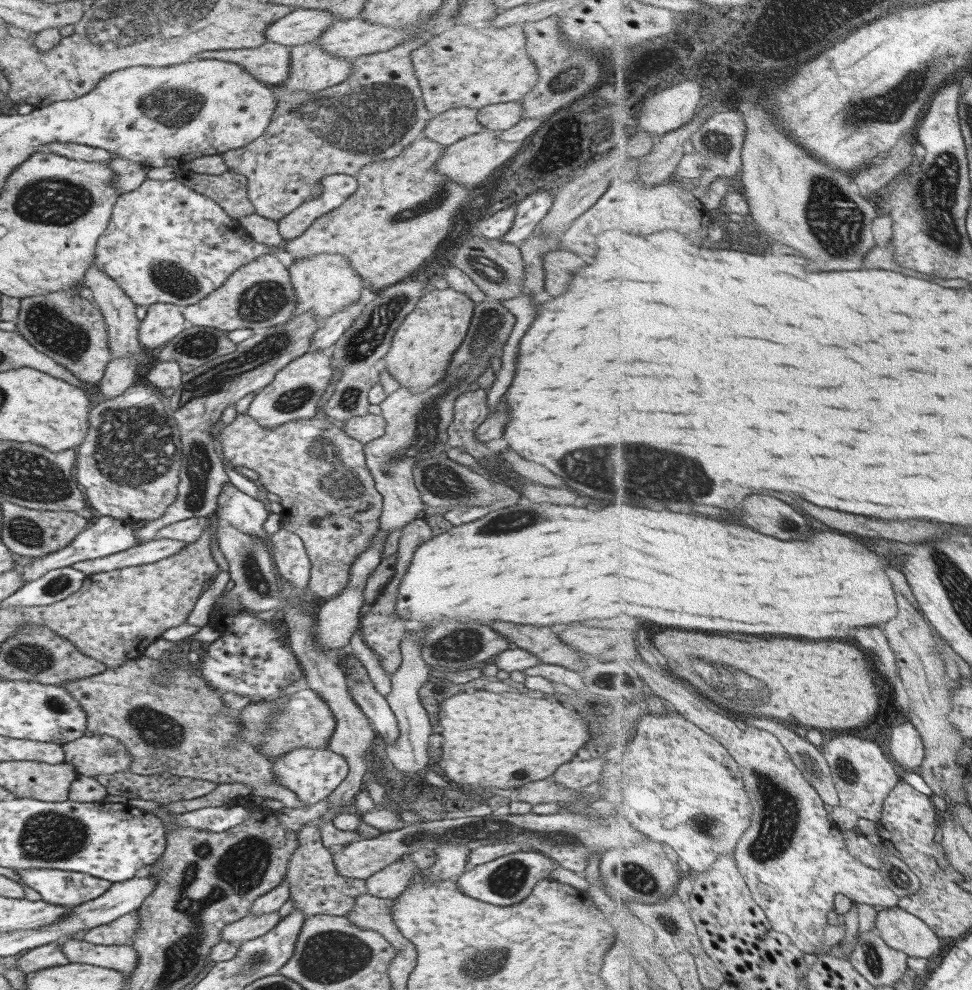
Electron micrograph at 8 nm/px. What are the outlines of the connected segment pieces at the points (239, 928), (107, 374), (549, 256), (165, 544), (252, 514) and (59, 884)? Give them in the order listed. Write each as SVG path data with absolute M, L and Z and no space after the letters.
M277 912L255 916L247 913L243 918L224 926L220 932L220 941L242 943L263 936L280 919Z
M122 356L110 360L97 384L99 395L103 400L117 397L125 389L134 385L135 374L134 358Z
M553 250L543 254L543 273L545 290L551 296L559 296L571 274L575 274L577 268L581 268L585 262L577 258L573 252L567 250Z
M153 538L150 541L135 544L131 548L115 554L74 562L69 567L79 570L84 575L96 575L100 572L107 572L108 570L115 570L124 566L137 566L157 562L162 558L179 553L186 545L180 540Z
M227 481L222 484L216 503L215 514L219 521L227 521L227 524L233 526L235 530L261 539L271 556L269 551L271 535L263 530L268 512L261 500L249 497Z
M27 868L27 870L14 870L13 872L22 884L35 890L41 900L66 907L93 900L111 886L111 882L95 878L90 874L63 870Z

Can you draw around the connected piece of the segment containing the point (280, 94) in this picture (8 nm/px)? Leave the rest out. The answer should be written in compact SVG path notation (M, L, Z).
M425 32L413 35L405 44L355 57L350 62L350 73L345 80L319 92L273 88L276 107L263 134L246 145L221 154L229 171L242 174L247 179L246 195L254 206L254 212L263 218L277 221L310 200L319 191L317 182L324 176L346 174L355 177L366 164L395 158L408 143L419 138L431 114L424 108L409 53L435 34Z

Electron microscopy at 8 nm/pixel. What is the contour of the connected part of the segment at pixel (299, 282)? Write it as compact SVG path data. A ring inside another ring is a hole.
M319 254L293 261L289 265L288 274L297 303L291 319L309 311L320 325L337 311L356 302L364 286L349 266L349 261L340 255Z

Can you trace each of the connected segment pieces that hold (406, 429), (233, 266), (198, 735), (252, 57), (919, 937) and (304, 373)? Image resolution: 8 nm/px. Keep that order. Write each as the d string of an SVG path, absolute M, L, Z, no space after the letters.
M487 299L474 306L467 332L452 354L439 383L421 393L411 393L407 387L399 387L386 396L378 404L384 420L384 433L362 445L364 463L374 480L375 490L382 496L378 529L383 530L386 536L409 524L410 520L415 519L415 514L425 508L414 485L412 466L417 461L444 455L447 449L446 428L452 419L454 399L463 392L473 391L471 384L475 384L479 375L489 366L489 358L495 354L501 356L498 352L501 352L515 323L509 310L498 301Z
M176 178L162 181L145 179L138 187L118 195L112 206L106 229L97 239L93 265L107 275L135 306L156 303L183 308L211 295L224 285L226 279L240 266L265 254L279 254L289 240L282 238L281 245L267 247L259 244L214 201L180 183Z
M143 654L134 658L133 660L128 660L124 662L118 668L109 668L95 676L87 678L78 678L77 680L66 680L62 684L55 684L58 687L63 687L77 702L81 705L83 712L86 714L85 728L87 731L93 735L106 735L113 739L117 739L119 743L123 746L123 749L127 751L129 755L129 772L133 774L159 774L161 772L167 772L169 774L177 776L185 776L187 778L193 779L205 779L209 782L215 782L215 785L221 785L226 783L239 783L245 784L249 790L251 790L251 796L258 796L265 799L276 799L277 801L283 803L284 807L290 809L298 809L305 807L297 797L295 793L281 787L281 785L275 785L274 780L272 780L272 771L271 771L271 761L267 760L264 756L257 754L255 749L251 744L239 740L237 735L241 731L241 722L240 720L240 711L232 711L228 709L223 703L221 698L217 696L215 691L212 691L205 683L204 680L200 677L198 673L198 667L188 664L186 667L175 667L172 670L172 677L168 682L168 685L155 685L152 681L152 674L160 672L162 670L162 664L155 659L147 658Z
M267 41L256 48L200 52L195 58L234 62L255 80L274 86L282 83L288 75L289 55L289 47Z
M899 907L878 912L874 927L891 948L917 958L931 958L941 948L939 935L915 914Z
M309 350L303 356L288 362L274 374L274 378L267 386L256 392L246 410L246 415L264 428L275 428L299 418L311 419L333 373L334 368L330 365L328 350Z

